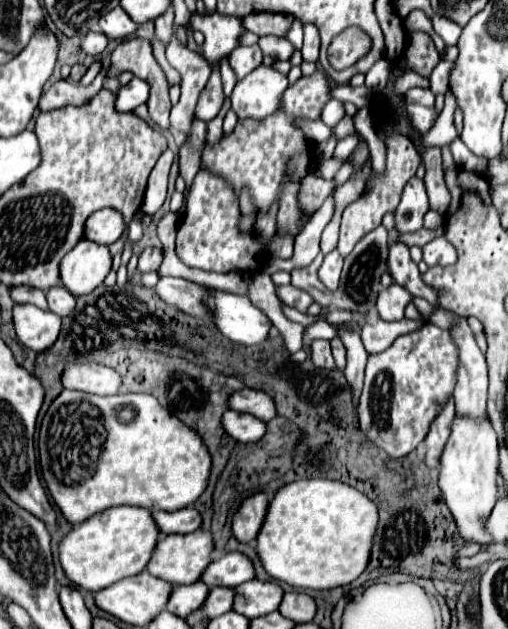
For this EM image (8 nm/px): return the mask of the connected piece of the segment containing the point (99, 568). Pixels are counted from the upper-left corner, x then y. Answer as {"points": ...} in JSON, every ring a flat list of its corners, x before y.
{"points":[[111,507,87,519,61,541,59,559,67,577,87,591,101,591,125,577,139,575,159,541,159,529,151,511,143,507]]}

